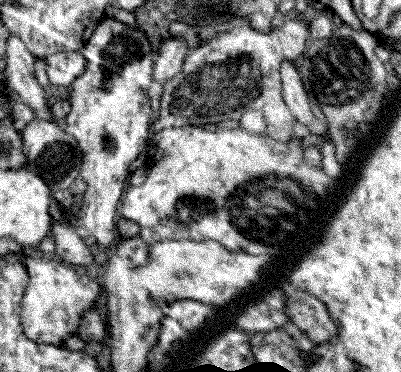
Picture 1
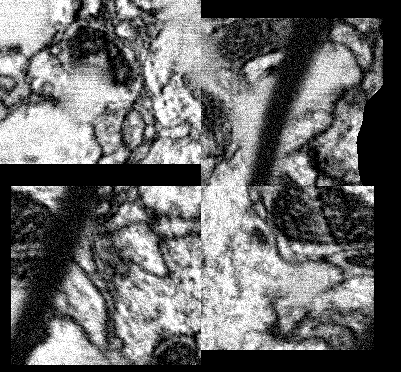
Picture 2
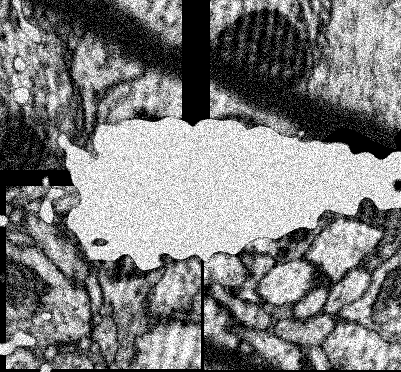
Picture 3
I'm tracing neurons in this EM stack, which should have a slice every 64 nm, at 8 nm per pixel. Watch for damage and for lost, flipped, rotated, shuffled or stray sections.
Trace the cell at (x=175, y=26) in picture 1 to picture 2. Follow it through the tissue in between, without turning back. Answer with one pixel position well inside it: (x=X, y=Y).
(x=227, y=78)

